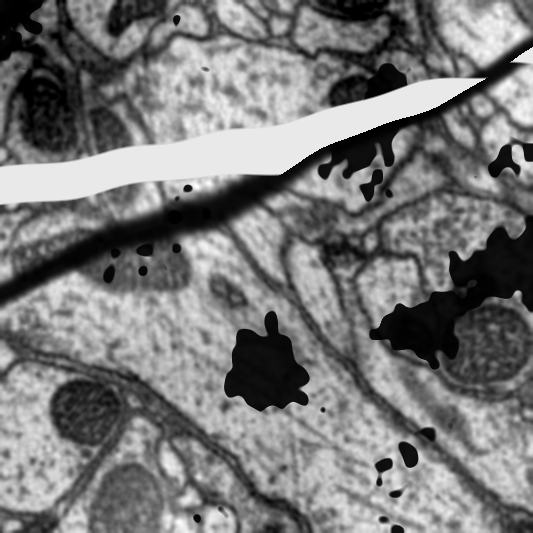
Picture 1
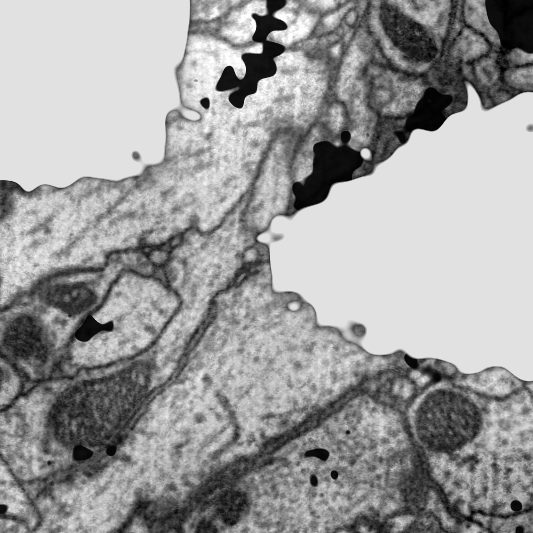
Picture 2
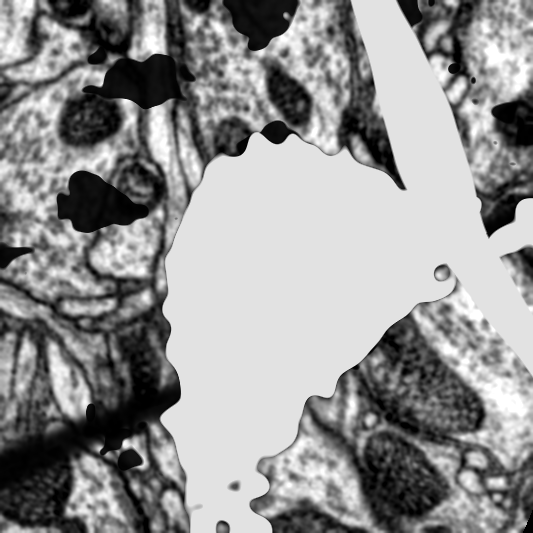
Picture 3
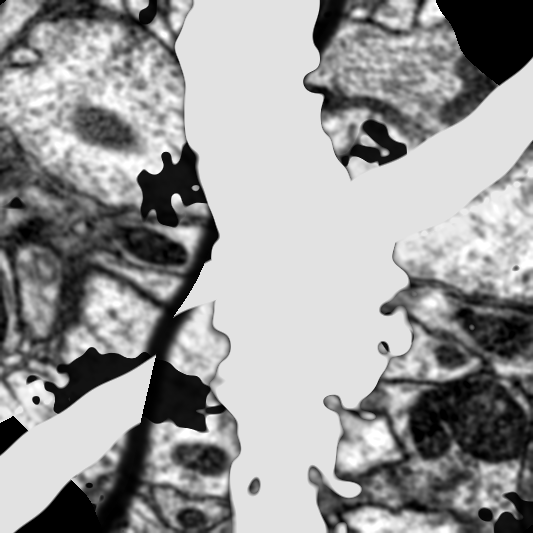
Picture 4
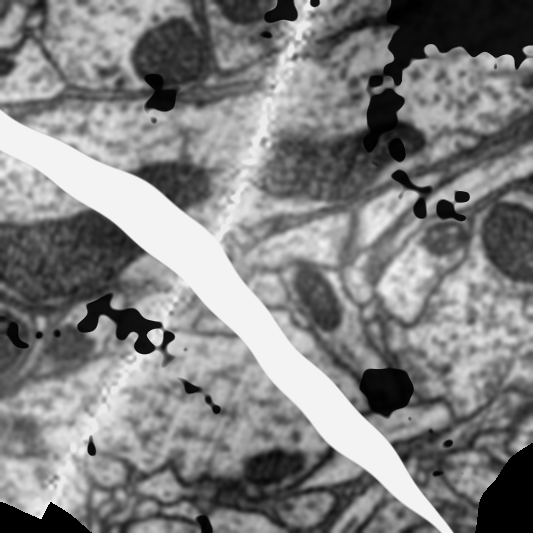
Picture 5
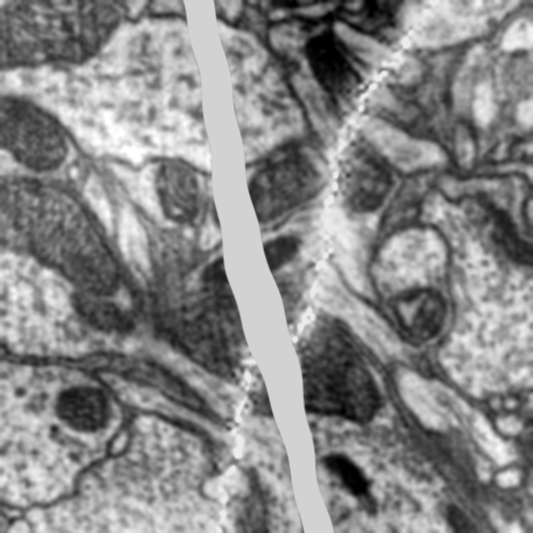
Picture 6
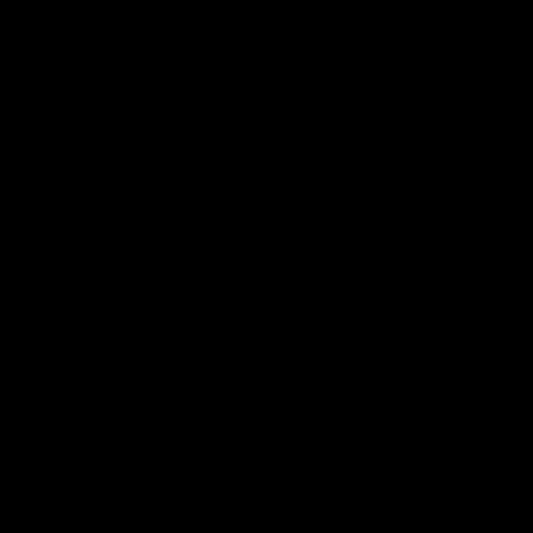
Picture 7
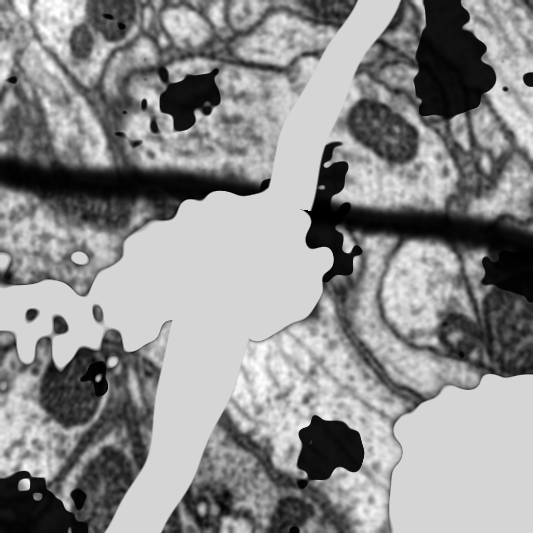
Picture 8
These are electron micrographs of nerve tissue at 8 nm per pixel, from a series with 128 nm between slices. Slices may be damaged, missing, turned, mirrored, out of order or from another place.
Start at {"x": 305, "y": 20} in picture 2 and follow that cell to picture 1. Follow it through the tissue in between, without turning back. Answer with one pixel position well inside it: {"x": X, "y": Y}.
{"x": 313, "y": 30}

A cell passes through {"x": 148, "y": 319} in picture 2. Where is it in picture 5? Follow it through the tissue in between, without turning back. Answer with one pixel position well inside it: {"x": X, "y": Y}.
{"x": 404, "y": 284}

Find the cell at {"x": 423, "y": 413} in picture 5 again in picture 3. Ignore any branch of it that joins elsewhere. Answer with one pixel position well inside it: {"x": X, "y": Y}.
{"x": 70, "y": 387}

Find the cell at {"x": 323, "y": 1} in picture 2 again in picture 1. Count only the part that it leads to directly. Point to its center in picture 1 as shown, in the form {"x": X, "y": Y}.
{"x": 236, "y": 18}

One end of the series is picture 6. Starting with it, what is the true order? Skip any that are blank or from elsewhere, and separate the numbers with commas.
6, 3, 5, 1, 8, 4, 2

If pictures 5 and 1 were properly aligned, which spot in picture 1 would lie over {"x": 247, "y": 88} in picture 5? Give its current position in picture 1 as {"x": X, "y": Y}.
{"x": 166, "y": 407}

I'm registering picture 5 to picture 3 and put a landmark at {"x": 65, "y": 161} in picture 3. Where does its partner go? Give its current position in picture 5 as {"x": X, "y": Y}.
{"x": 506, "y": 277}

